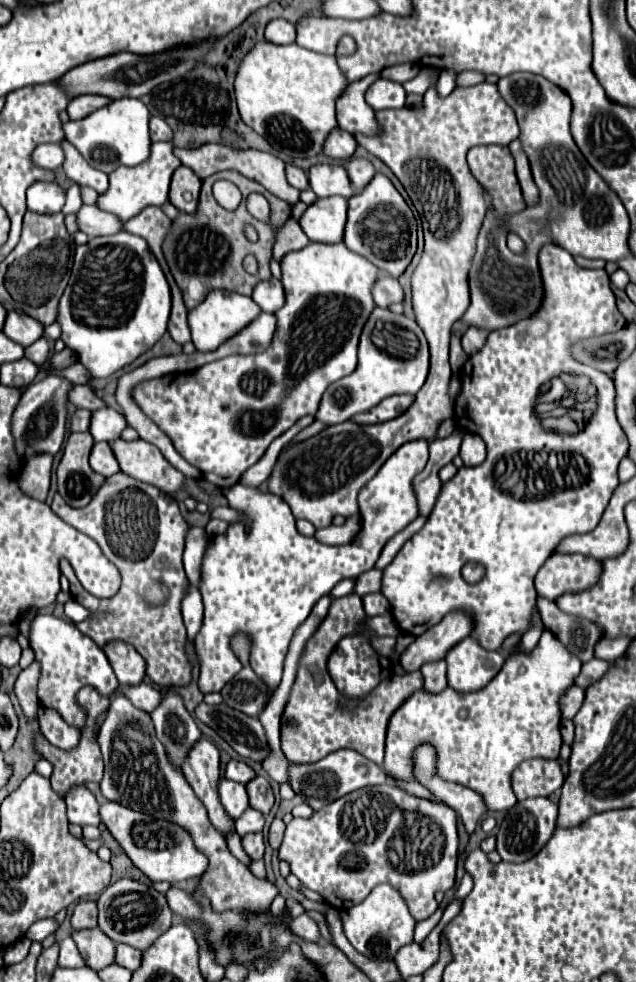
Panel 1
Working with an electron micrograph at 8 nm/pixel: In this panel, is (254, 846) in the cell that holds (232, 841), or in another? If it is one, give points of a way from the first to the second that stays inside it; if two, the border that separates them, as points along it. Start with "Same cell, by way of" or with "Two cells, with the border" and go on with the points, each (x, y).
Two cells, with the border (242, 837), (241, 842), (243, 844), (243, 848), (245, 852), (247, 852), (247, 854), (253, 860)

